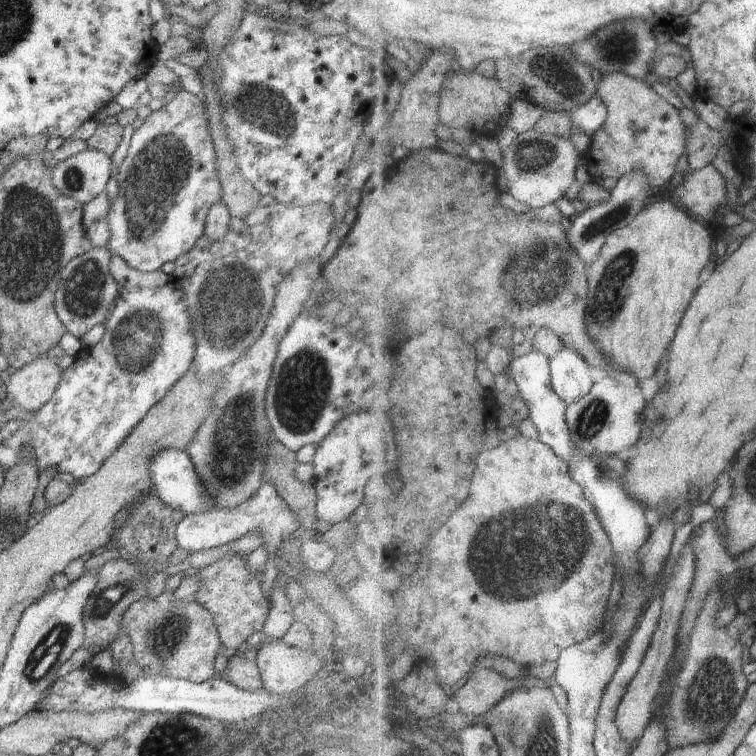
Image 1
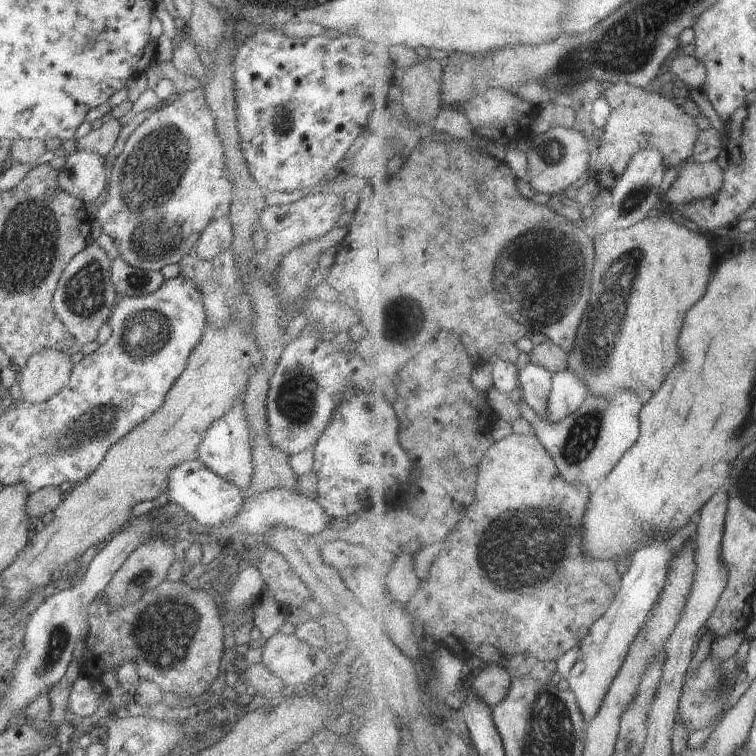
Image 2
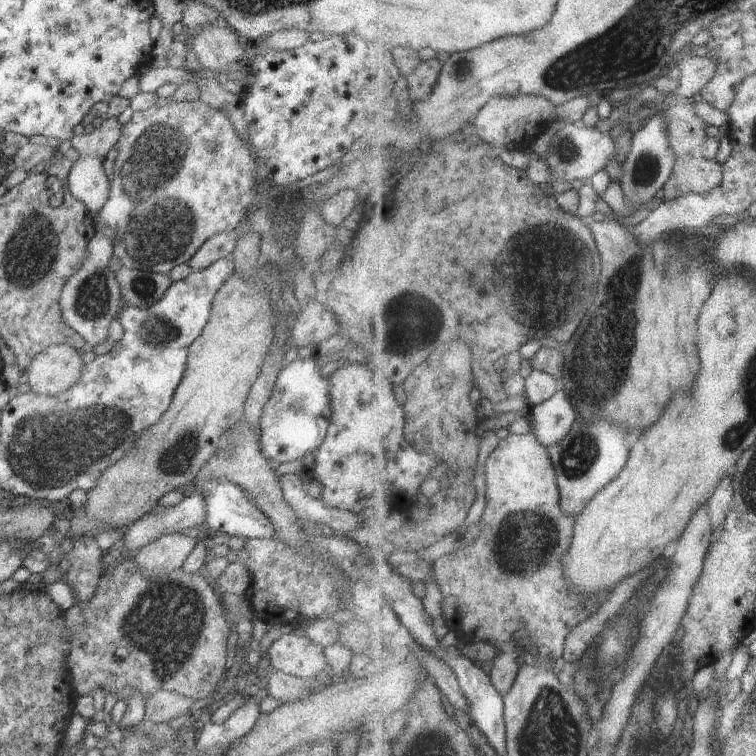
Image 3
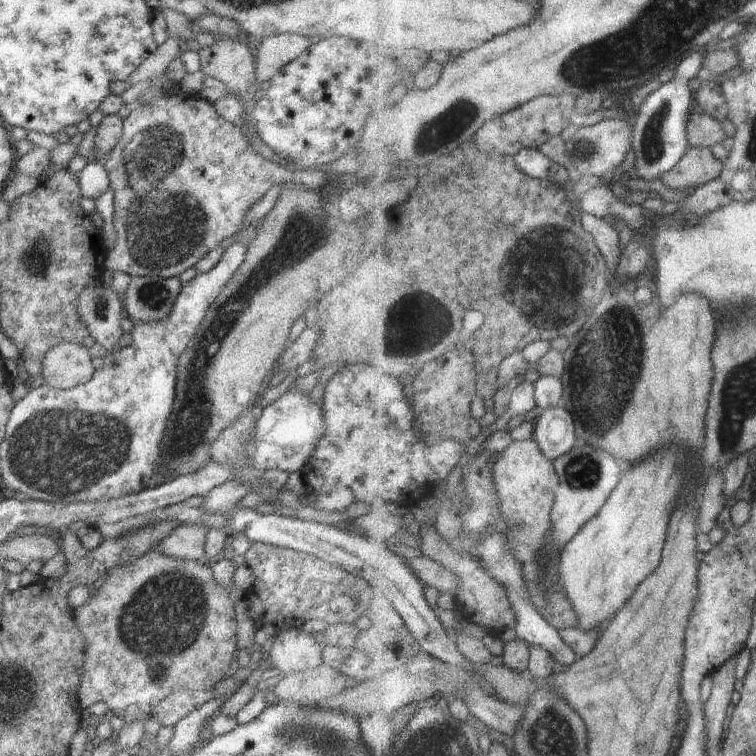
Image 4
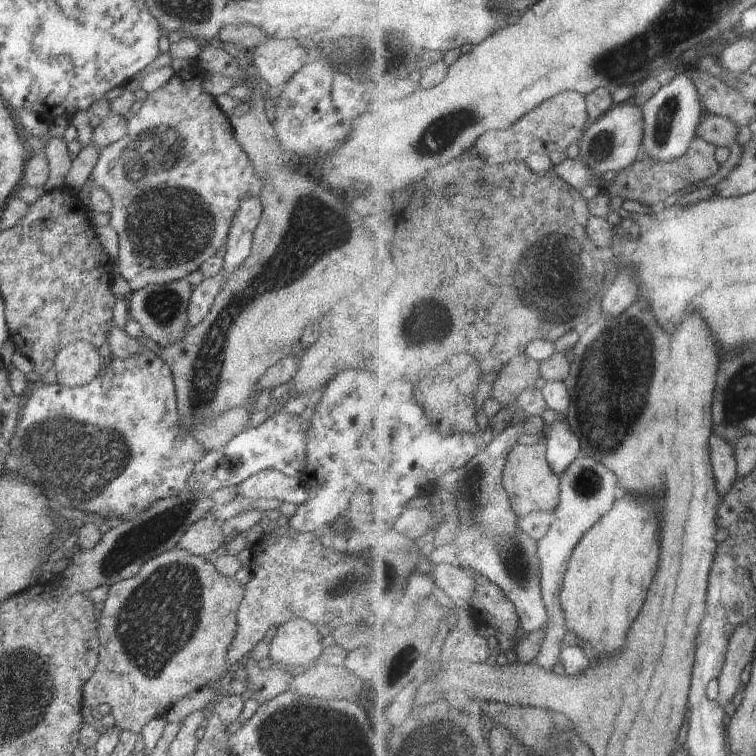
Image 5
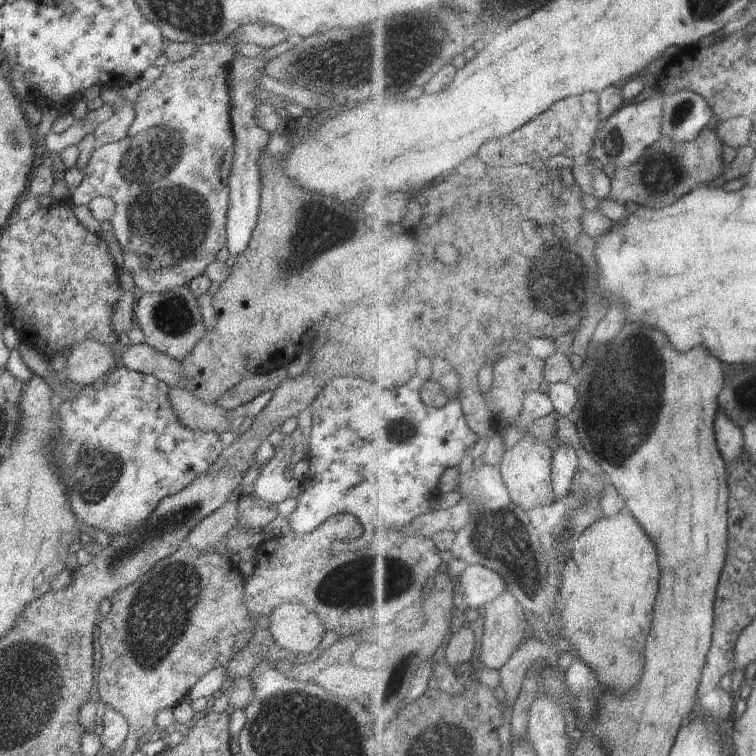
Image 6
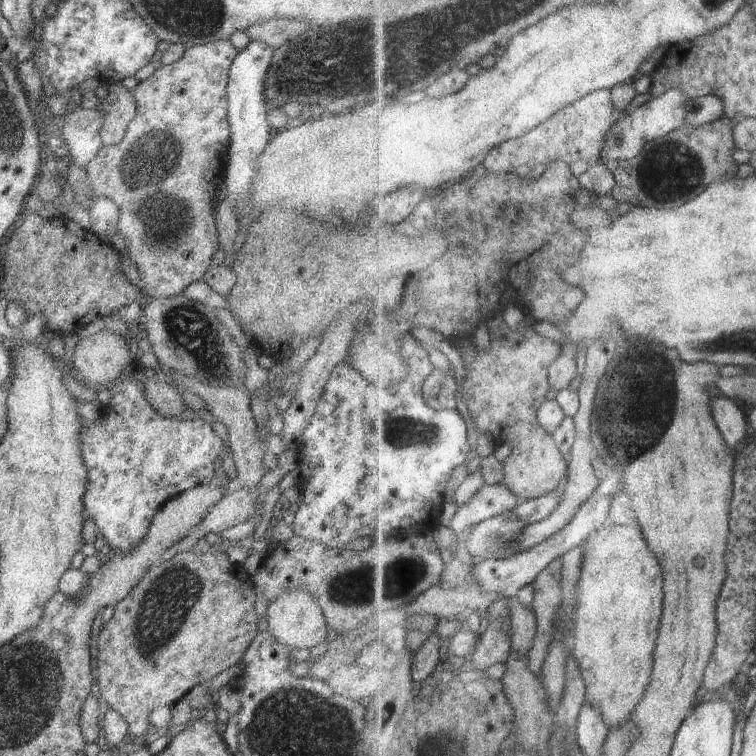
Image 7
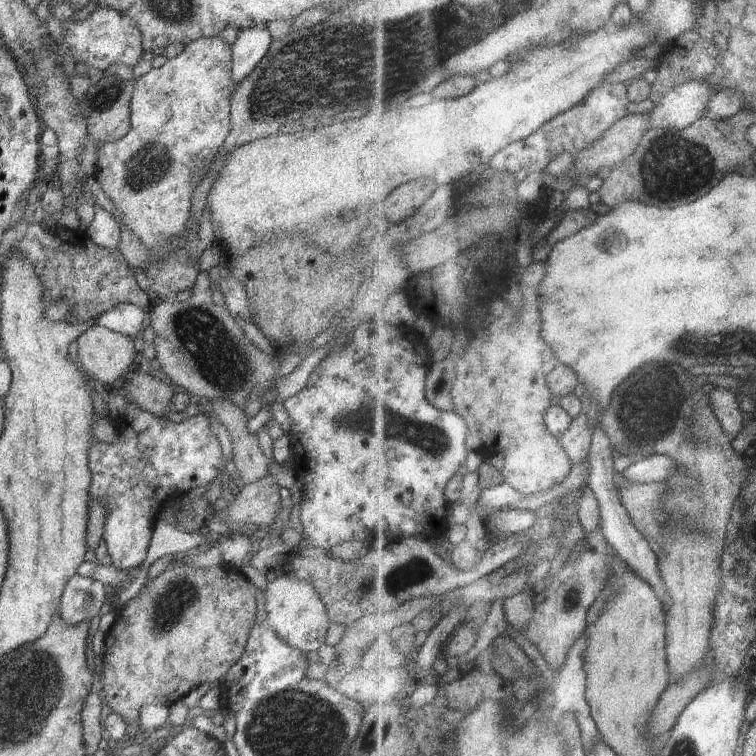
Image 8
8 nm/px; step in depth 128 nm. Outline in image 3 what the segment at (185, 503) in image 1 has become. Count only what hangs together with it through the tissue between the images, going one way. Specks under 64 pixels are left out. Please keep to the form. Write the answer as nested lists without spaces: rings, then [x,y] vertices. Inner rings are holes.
[[[206,480],[199,484],[202,494],[206,496],[206,522],[205,531],[211,533],[228,534],[228,536],[238,536],[244,540],[270,538],[270,540],[279,540],[276,536],[276,530],[272,522],[268,520],[266,514],[262,514],[249,496],[233,482],[228,480]]]

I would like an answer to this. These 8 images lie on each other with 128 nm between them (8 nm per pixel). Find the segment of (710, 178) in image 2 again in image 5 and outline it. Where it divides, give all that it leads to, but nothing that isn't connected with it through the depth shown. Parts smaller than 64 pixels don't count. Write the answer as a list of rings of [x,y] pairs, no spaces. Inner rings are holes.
[[[699,134],[684,156],[676,158],[672,162],[666,162],[666,164],[652,160],[648,152],[640,150],[638,160],[631,164],[630,168],[622,170],[618,179],[614,183],[607,184],[606,189],[613,197],[620,196],[626,200],[636,200],[650,208],[659,209],[663,202],[672,198],[676,192],[680,192],[680,190],[684,190],[684,188],[688,188],[688,186],[703,179],[710,178],[720,170],[721,164],[716,158],[716,149],[715,144],[709,143]]]

